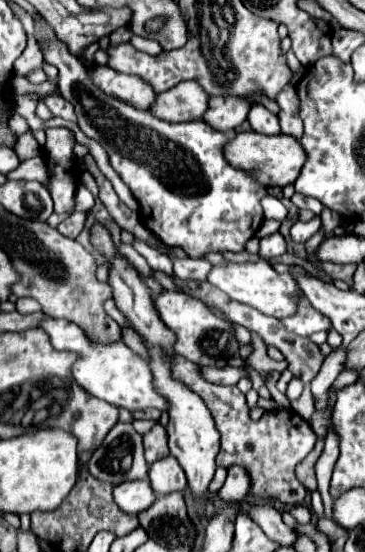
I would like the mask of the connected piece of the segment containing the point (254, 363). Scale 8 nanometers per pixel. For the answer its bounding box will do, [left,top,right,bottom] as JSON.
[247,333,288,374]

